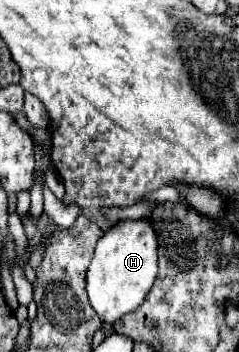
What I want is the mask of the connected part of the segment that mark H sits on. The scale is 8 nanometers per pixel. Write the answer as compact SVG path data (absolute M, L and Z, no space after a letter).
M121 220L97 242L95 256L87 270L87 296L93 310L105 324L137 310L157 276L157 236L145 220Z

